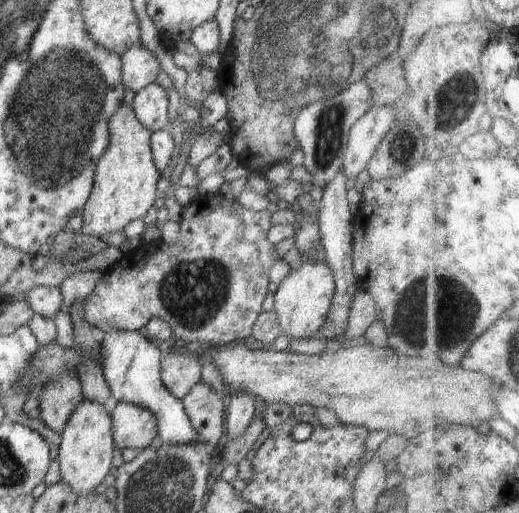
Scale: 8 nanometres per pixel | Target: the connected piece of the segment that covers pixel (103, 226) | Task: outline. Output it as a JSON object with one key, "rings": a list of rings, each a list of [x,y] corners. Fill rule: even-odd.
{"rings":[[[122,103],[117,112],[113,112],[108,129],[109,146],[98,160],[93,190],[81,212],[81,233],[98,239],[111,232],[121,232],[129,222],[137,218],[143,219],[155,204],[157,181],[161,177],[149,144],[151,132],[137,120],[132,106]]]}

